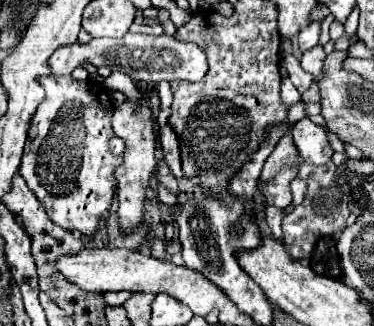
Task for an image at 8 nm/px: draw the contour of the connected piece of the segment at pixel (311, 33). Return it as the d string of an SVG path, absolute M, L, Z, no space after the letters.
M312 23L298 35L298 47L300 51L308 51L318 44L320 36L320 23Z

